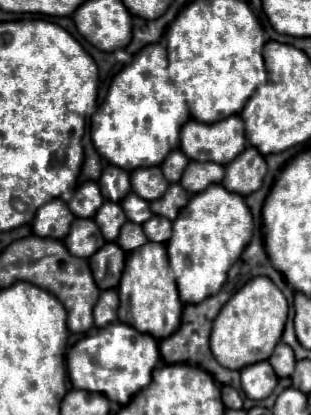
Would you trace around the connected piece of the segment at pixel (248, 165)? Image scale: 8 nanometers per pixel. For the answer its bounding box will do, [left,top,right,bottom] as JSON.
[223,146,267,196]

